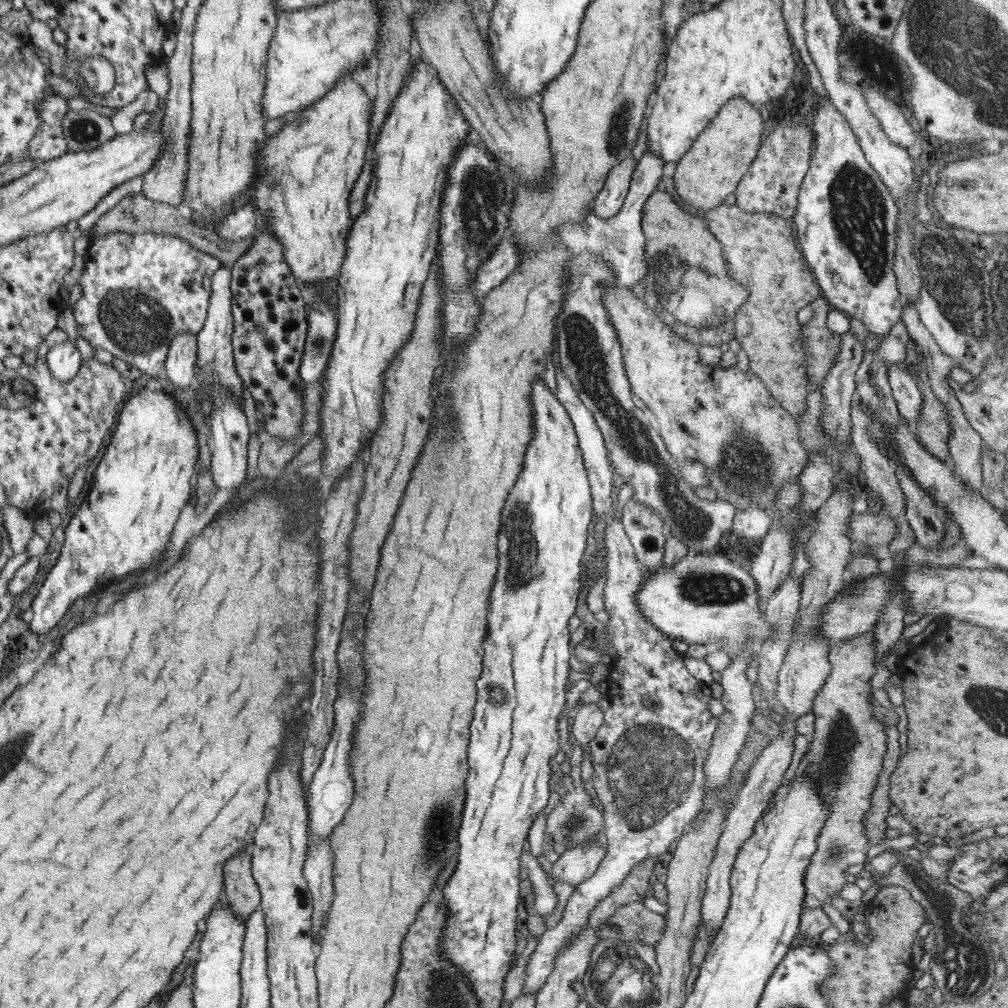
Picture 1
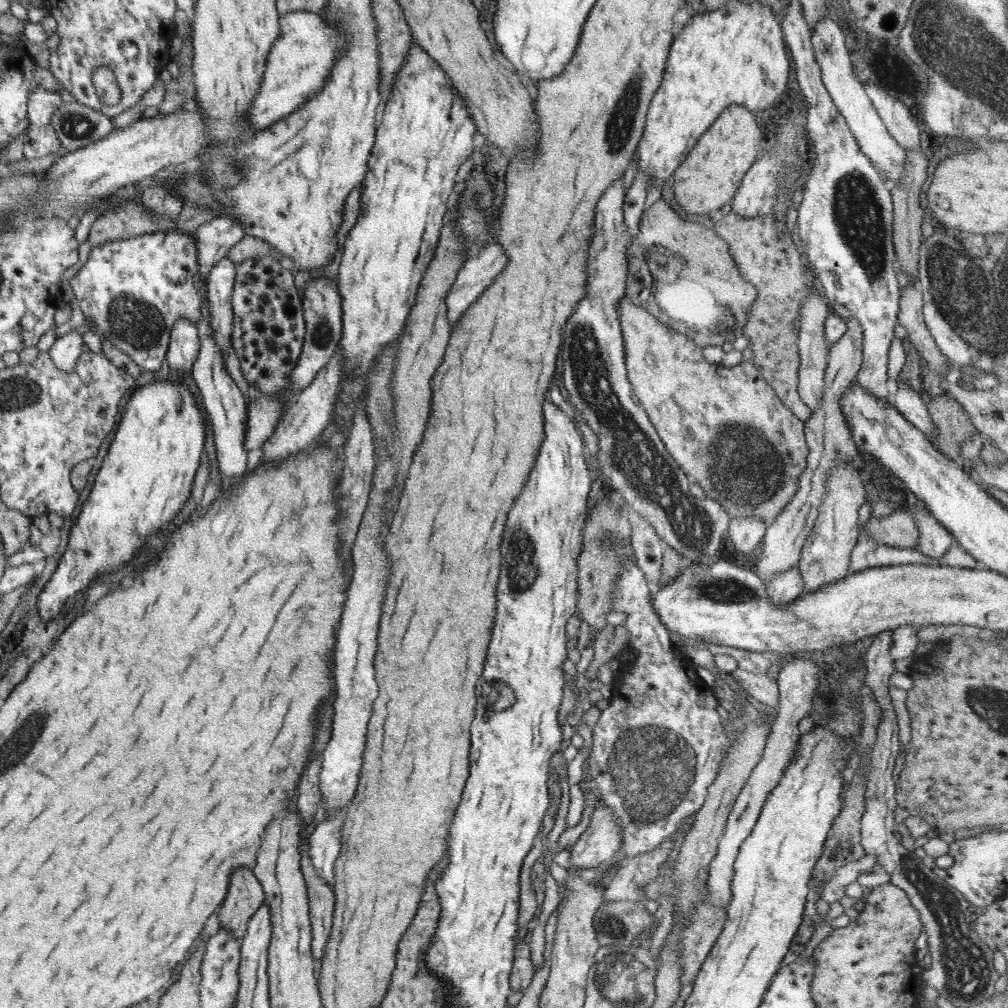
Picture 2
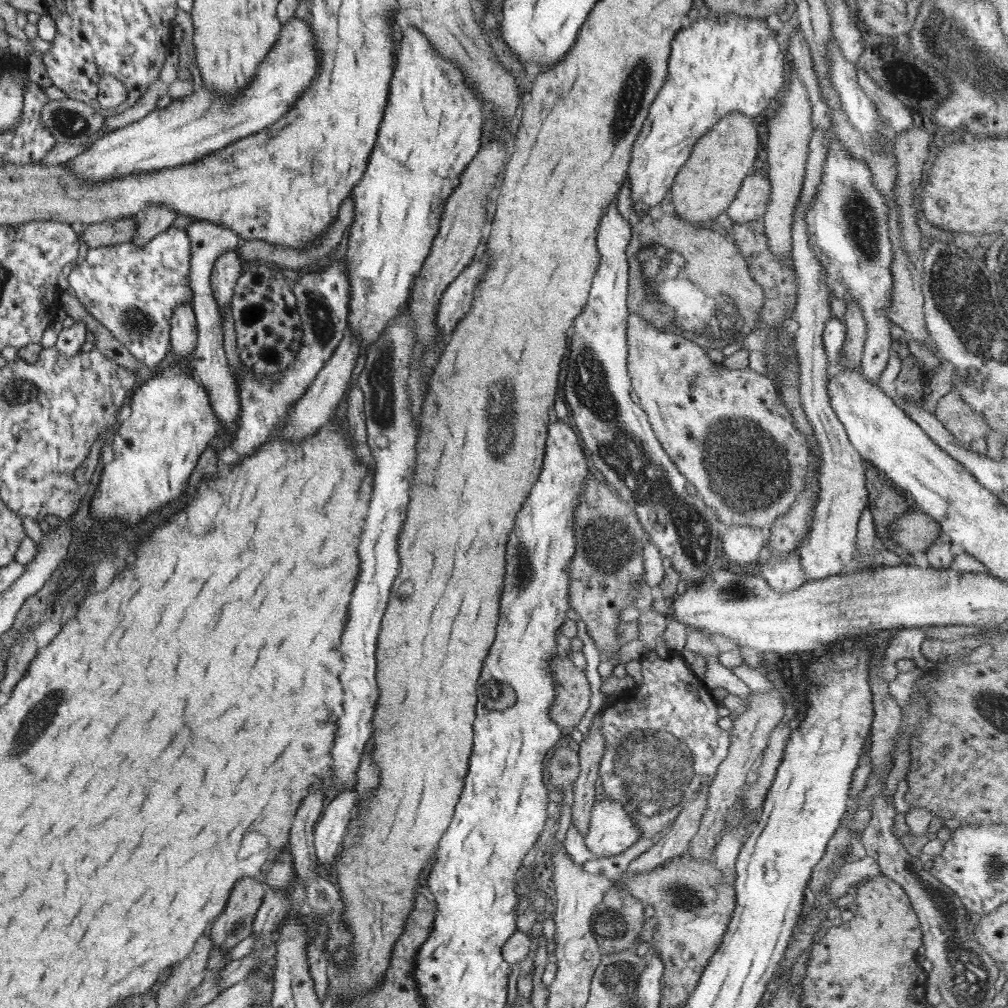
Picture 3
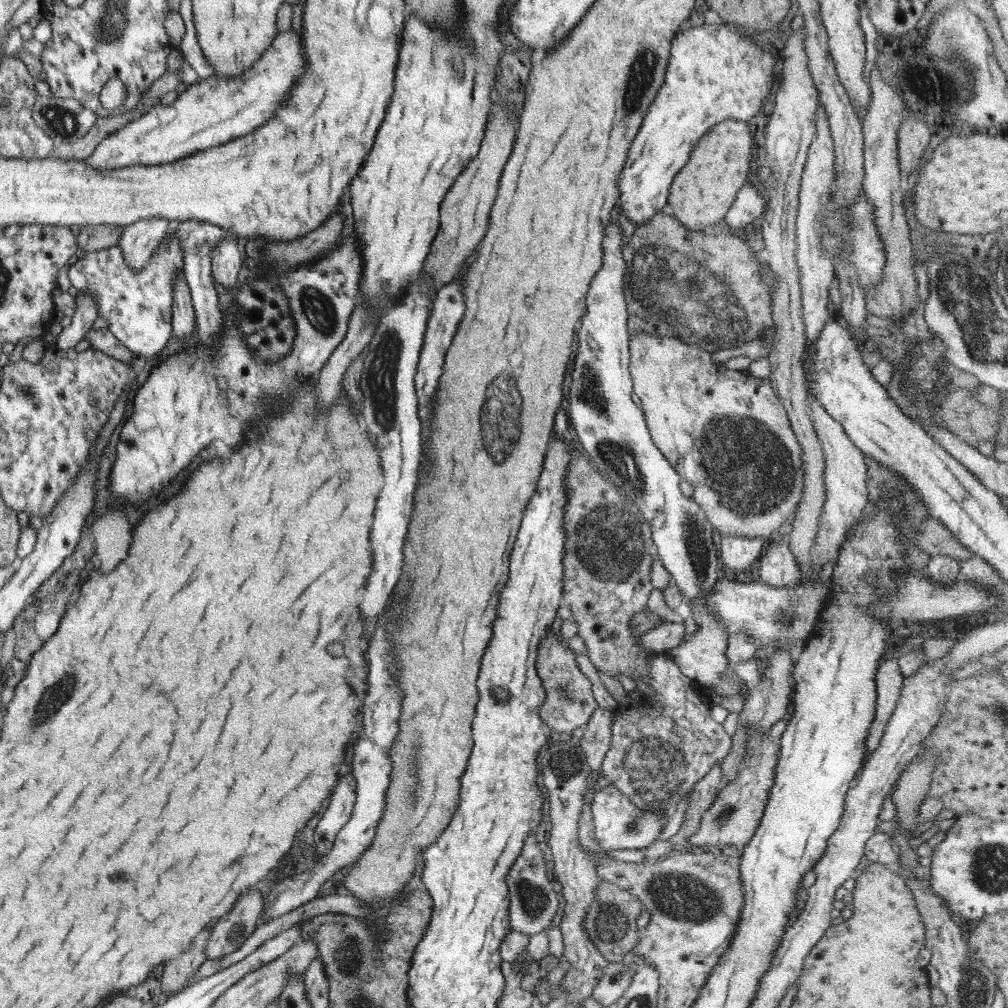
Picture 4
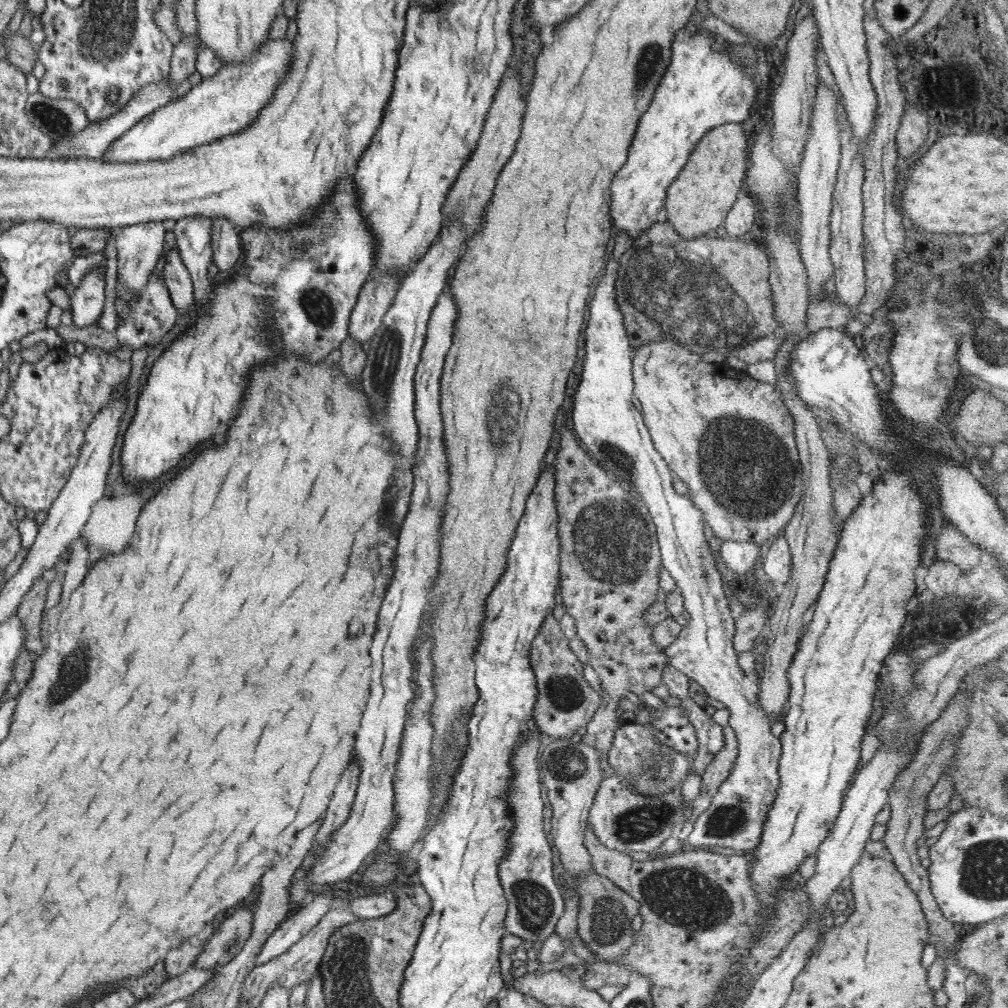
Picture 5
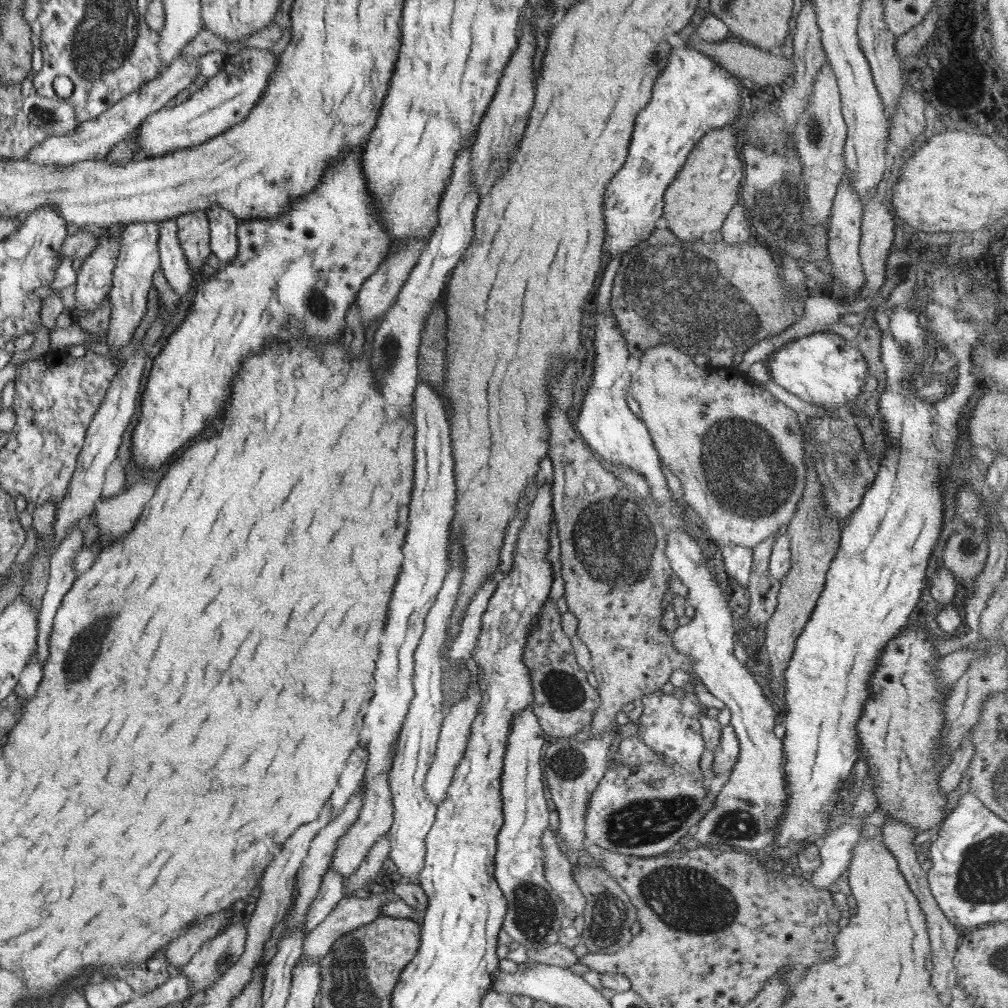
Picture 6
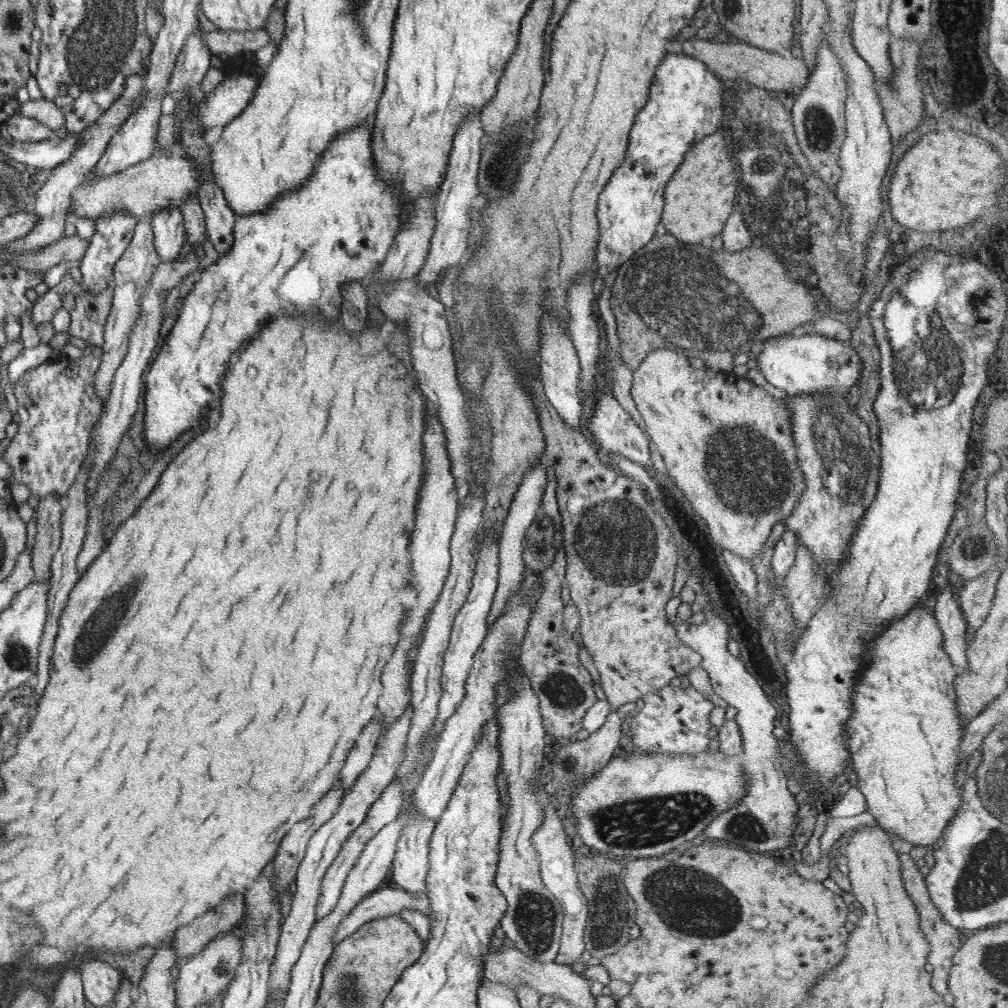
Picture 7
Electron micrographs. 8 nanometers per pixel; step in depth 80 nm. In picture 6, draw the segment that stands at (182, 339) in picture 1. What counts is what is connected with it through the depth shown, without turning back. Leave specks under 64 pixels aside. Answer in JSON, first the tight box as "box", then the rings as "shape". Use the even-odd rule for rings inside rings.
{"box":[157,218,194,298],"shape":[[[170,218],[157,222],[159,227],[157,246],[160,270],[163,271],[163,276],[173,292],[177,294],[178,298],[183,298],[189,292],[189,282],[194,276],[186,264],[183,251],[179,246],[174,220],[175,218]]]}

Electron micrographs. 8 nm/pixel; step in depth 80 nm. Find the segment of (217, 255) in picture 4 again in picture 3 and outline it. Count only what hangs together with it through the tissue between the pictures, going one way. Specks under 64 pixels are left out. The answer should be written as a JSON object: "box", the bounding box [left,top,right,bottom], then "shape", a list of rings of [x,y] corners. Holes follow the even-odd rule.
{"box":[211,250,242,308],"shape":[[[235,250],[225,251],[216,259],[211,273],[211,287],[216,303],[221,308],[230,304],[232,290],[240,278],[242,261]]]}

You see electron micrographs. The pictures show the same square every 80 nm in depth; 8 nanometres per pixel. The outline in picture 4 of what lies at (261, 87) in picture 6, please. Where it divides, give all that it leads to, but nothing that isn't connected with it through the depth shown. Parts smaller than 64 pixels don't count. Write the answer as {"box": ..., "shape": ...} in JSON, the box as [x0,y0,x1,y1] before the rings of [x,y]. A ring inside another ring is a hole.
{"box":[84,30,305,170],"shape":[[[287,30],[274,36],[271,44],[261,53],[261,57],[251,67],[234,76],[208,76],[206,79],[197,81],[186,87],[185,91],[177,95],[172,104],[153,105],[146,113],[134,118],[123,128],[119,128],[95,146],[93,152],[84,158],[88,166],[95,170],[112,170],[112,168],[123,168],[141,164],[143,166],[155,166],[156,164],[167,164],[193,156],[196,152],[205,151],[206,148],[213,148],[225,144],[228,140],[241,138],[249,135],[261,125],[265,125],[274,112],[284,102],[292,86],[302,77],[305,72],[305,56],[301,52],[302,46],[300,36]]]}

